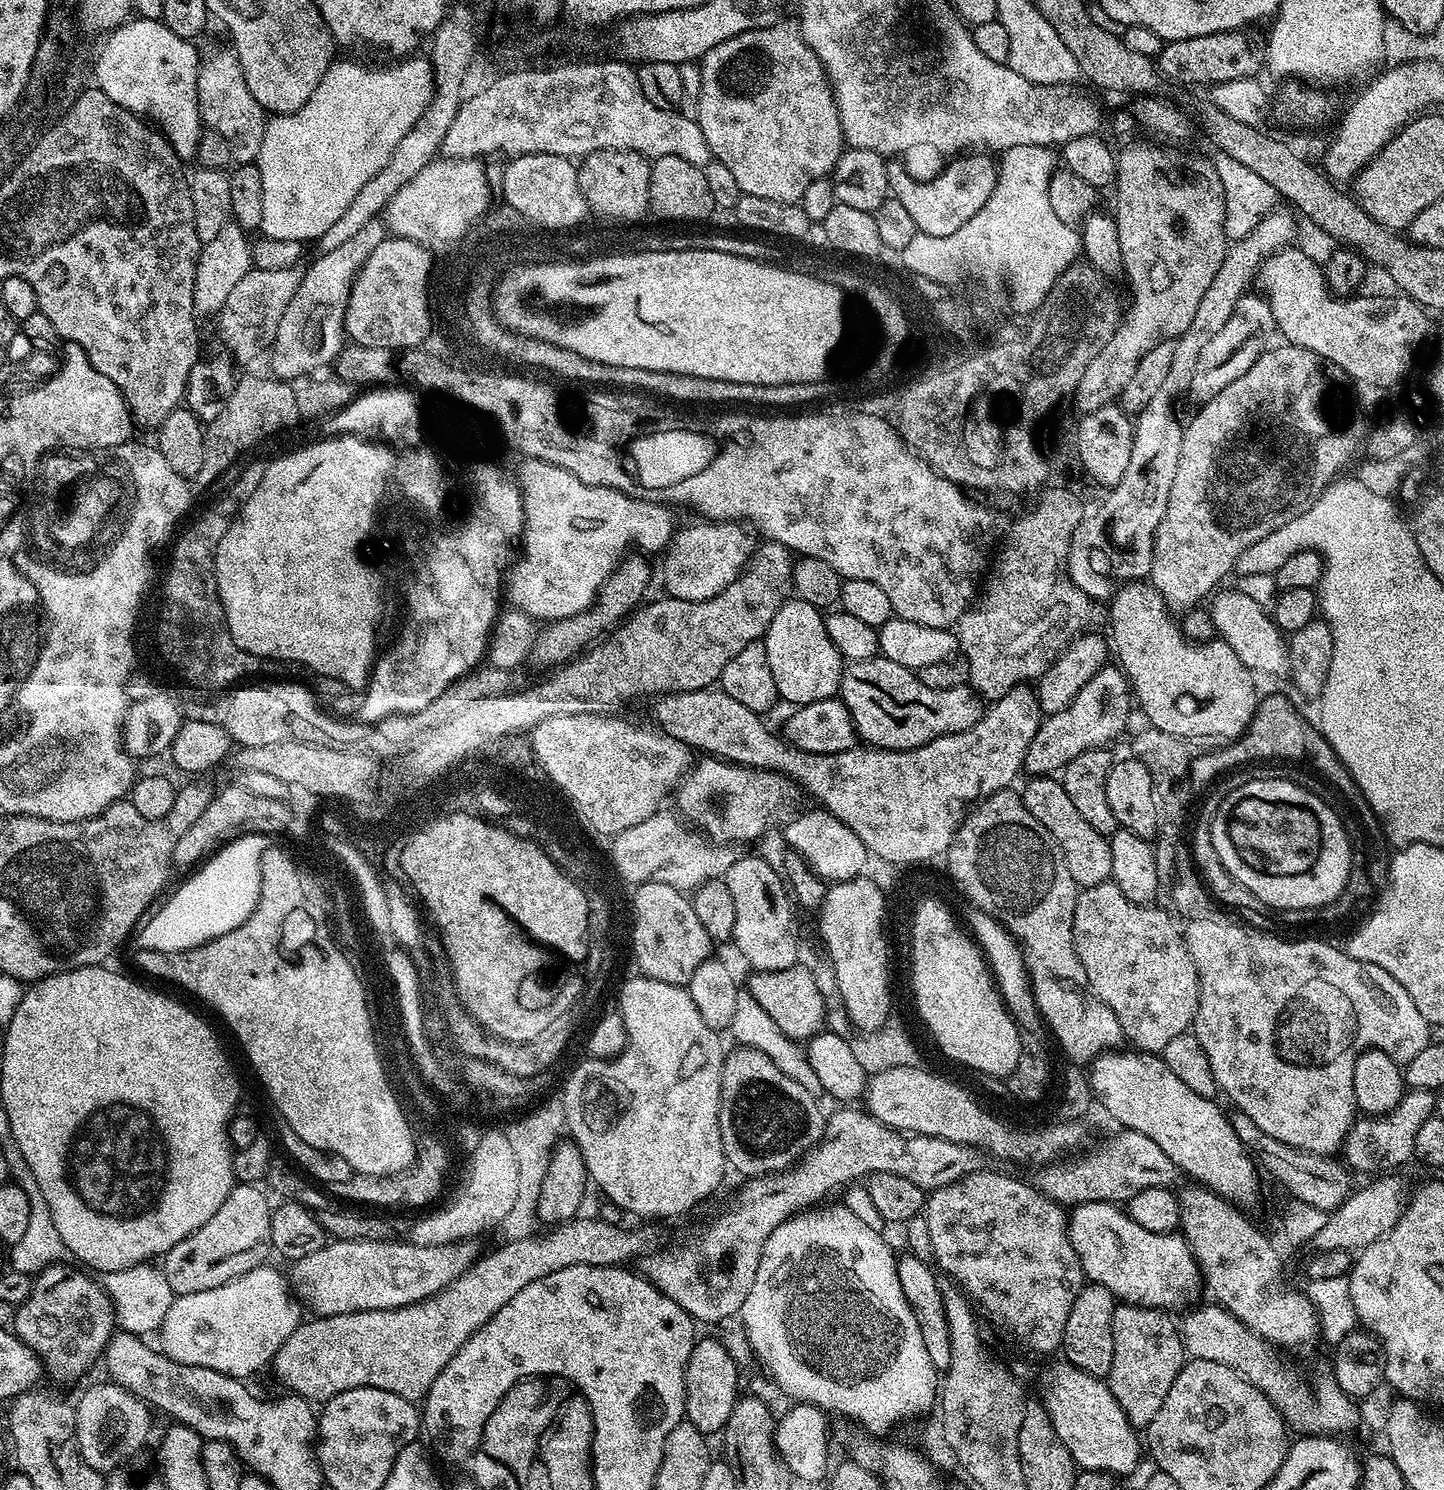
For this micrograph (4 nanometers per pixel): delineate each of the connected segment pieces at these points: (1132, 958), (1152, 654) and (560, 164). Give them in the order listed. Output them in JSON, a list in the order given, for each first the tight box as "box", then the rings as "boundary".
[{"box":[1074,882,1200,1054],"boundary":[[[1111,882],[1081,888],[1077,891],[1074,906],[1074,946],[1092,992],[1114,1010],[1124,1027],[1125,1041],[1141,1052],[1160,1054],[1171,1040],[1178,1038],[1178,1034],[1191,1029],[1200,1001],[1200,983],[1194,962],[1186,950],[1181,925],[1171,911],[1163,912],[1156,907],[1130,902],[1130,898]]]},{"box":[1107,580,1258,742],"boundary":[[[1134,580],[1131,584],[1123,584],[1120,588],[1116,589],[1115,595],[1112,597],[1112,599],[1109,601],[1108,604],[1108,613],[1107,613],[1107,621],[1110,622],[1110,644],[1116,659],[1116,656],[1120,661],[1118,661],[1119,667],[1122,669],[1125,676],[1128,677],[1129,685],[1132,689],[1132,695],[1134,697],[1135,703],[1138,705],[1139,711],[1140,708],[1142,711],[1144,711],[1144,716],[1146,719],[1148,719],[1147,723],[1151,725],[1151,727],[1157,728],[1158,730],[1162,730],[1166,734],[1174,734],[1175,736],[1181,736],[1182,738],[1194,738],[1195,736],[1210,736],[1215,738],[1217,741],[1220,742],[1231,742],[1236,739],[1236,737],[1240,736],[1244,733],[1244,731],[1250,726],[1250,718],[1254,714],[1254,710],[1256,709],[1257,703],[1258,703],[1258,691],[1256,692],[1256,684],[1254,681],[1252,681],[1252,676],[1254,677],[1253,669],[1247,668],[1246,665],[1242,662],[1242,658],[1238,658],[1238,654],[1234,654],[1234,650],[1230,650],[1230,646],[1228,643],[1225,642],[1225,640],[1219,639],[1219,638],[1213,638],[1210,640],[1206,640],[1203,642],[1197,642],[1194,640],[1187,640],[1186,637],[1184,637],[1180,633],[1180,625],[1177,623],[1175,619],[1170,615],[1169,610],[1167,606],[1164,605],[1164,599],[1162,598],[1162,594],[1158,594],[1158,590],[1154,585],[1152,585],[1150,582],[1145,582],[1144,580]]]},{"box":[500,154,590,230],"boundary":[[[526,154],[525,156],[513,156],[507,161],[504,168],[504,177],[500,180],[500,188],[504,191],[503,203],[514,207],[525,221],[533,220],[549,230],[572,229],[583,225],[584,215],[589,215],[590,209],[582,190],[578,186],[577,165],[567,156],[555,156],[554,154]]]}]

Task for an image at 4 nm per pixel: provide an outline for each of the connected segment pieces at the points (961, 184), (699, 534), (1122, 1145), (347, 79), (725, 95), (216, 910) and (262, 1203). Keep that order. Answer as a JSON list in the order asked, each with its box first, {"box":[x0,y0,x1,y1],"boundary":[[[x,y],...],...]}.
[{"box":[886,150,998,238],"boundary":[[[980,150],[969,151],[967,154],[949,159],[944,165],[944,169],[932,180],[915,180],[905,170],[899,159],[892,158],[888,160],[888,169],[886,170],[888,191],[891,199],[902,202],[903,208],[912,215],[917,232],[925,232],[927,236],[934,238],[946,238],[946,234],[954,234],[954,230],[966,226],[966,222],[970,222],[970,218],[974,218],[974,214],[978,214],[978,210],[982,210],[982,206],[986,206],[986,198],[990,198],[990,194],[996,185],[996,173],[998,171],[997,161],[991,160],[991,158],[993,159],[991,155]]]},{"box":[663,522,753,604],"boundary":[[[699,522],[689,528],[677,527],[663,553],[664,588],[672,600],[693,604],[714,598],[740,577],[752,559],[753,533],[740,522]]]},{"box":[1034,1130,1181,1206],"boundary":[[[1127,1130],[1117,1133],[1117,1136],[1071,1158],[1061,1158],[1037,1167],[1034,1183],[1038,1191],[1061,1206],[1075,1206],[1086,1202],[1106,1202],[1120,1206],[1132,1200],[1134,1194],[1142,1194],[1142,1190],[1172,1188],[1175,1180],[1181,1179],[1180,1169],[1174,1162],[1170,1162],[1170,1158],[1166,1158],[1166,1154],[1162,1154],[1162,1146],[1146,1138],[1146,1134]]]},{"box":[254,54,435,242],"boundary":[[[416,54],[397,64],[400,64],[397,68],[382,72],[378,68],[363,68],[352,60],[336,58],[300,109],[273,115],[265,123],[262,150],[254,163],[262,174],[262,222],[259,231],[267,239],[316,242],[338,218],[342,218],[358,190],[390,161],[395,147],[422,117],[435,93],[431,59],[424,57],[423,60],[420,54]]]},{"box":[694,22,846,204],"boundary":[[[777,22],[765,28],[752,28],[726,42],[718,42],[718,46],[714,46],[714,50],[710,50],[704,59],[699,61],[698,68],[700,68],[700,89],[695,89],[694,92],[694,118],[698,122],[702,134],[706,134],[706,142],[710,146],[713,157],[717,161],[720,159],[721,166],[732,175],[733,182],[741,188],[739,191],[743,195],[754,198],[770,198],[770,202],[795,204],[802,200],[807,187],[812,182],[827,177],[831,173],[832,167],[836,165],[841,152],[846,147],[844,135],[838,118],[836,99],[832,93],[832,83],[828,81],[828,75],[818,58],[818,54],[814,54],[814,50],[810,50],[810,46],[806,46],[800,33],[799,23],[783,24],[783,22]]]},{"box":[137,833,272,952],"boundary":[[[248,833],[217,849],[137,931],[139,949],[184,952],[212,941],[246,922],[261,894],[262,854],[272,846],[265,833]]]},{"box":[162,1183,273,1296],"boundary":[[[237,1183],[232,1192],[222,1202],[218,1214],[206,1222],[206,1226],[198,1226],[194,1234],[182,1238],[178,1246],[174,1246],[162,1257],[162,1267],[166,1274],[166,1282],[170,1282],[170,1290],[176,1296],[185,1296],[186,1294],[198,1294],[198,1290],[214,1290],[214,1286],[222,1286],[250,1270],[261,1267],[264,1260],[270,1256],[272,1239],[270,1238],[270,1218],[272,1217],[273,1205],[268,1204],[264,1197],[265,1189],[255,1184]]]}]

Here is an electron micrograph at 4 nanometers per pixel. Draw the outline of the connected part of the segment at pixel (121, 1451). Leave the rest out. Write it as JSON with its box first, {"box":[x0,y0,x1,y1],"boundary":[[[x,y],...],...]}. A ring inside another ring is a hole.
{"box":[75,1382,153,1474],"boundary":[[[111,1382],[103,1383],[90,1385],[81,1394],[80,1401],[75,1401],[76,1445],[86,1466],[101,1474],[112,1474],[147,1442],[153,1413],[149,1405],[130,1390]]]}

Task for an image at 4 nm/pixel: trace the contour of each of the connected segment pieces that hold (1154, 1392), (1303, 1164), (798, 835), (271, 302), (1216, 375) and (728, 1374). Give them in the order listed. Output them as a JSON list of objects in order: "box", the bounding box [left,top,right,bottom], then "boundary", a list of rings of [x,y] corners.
[{"box":[1106,1302,1186,1430],"boundary":[[[1123,1302],[1117,1303],[1114,1310],[1114,1362],[1106,1383],[1137,1430],[1147,1429],[1154,1414],[1158,1414],[1162,1402],[1166,1402],[1166,1394],[1170,1394],[1170,1386],[1174,1386],[1174,1378],[1178,1378],[1186,1363],[1184,1337],[1180,1335],[1177,1321],[1168,1316],[1171,1315],[1163,1308],[1143,1308],[1140,1304]]]},{"box":[1230,1113,1354,1213],"boundary":[[[1233,1113],[1230,1122],[1234,1126],[1234,1132],[1239,1141],[1252,1153],[1263,1173],[1266,1176],[1268,1174],[1288,1190],[1295,1201],[1329,1213],[1337,1209],[1352,1194],[1354,1190],[1353,1175],[1339,1159],[1286,1146],[1285,1143],[1278,1142],[1276,1138],[1263,1134],[1246,1115]]]},{"box":[784,807,870,882],"boundary":[[[813,807],[813,812],[804,812],[796,816],[784,828],[784,840],[787,847],[807,862],[808,867],[825,882],[838,880],[855,880],[870,861],[868,847],[850,830],[850,826],[843,824],[832,812],[825,812],[823,808]]]},{"box":[216,265,302,363],"boundary":[[[301,265],[282,267],[278,270],[253,267],[234,286],[216,319],[223,338],[228,341],[230,348],[228,350],[237,363],[250,362],[271,347],[283,311],[286,310],[286,306],[290,304],[296,289],[301,284],[302,276]]]},{"box":[1188,295,1277,402],"boundary":[[[1252,295],[1241,296],[1234,314],[1230,314],[1222,330],[1218,330],[1218,334],[1214,334],[1214,338],[1210,338],[1210,342],[1202,350],[1196,363],[1194,378],[1188,387],[1190,396],[1193,396],[1196,402],[1214,398],[1222,390],[1226,390],[1226,386],[1230,386],[1234,378],[1242,378],[1242,374],[1246,374],[1246,370],[1250,370],[1250,366],[1254,366],[1254,362],[1269,347],[1268,339],[1271,338],[1272,332],[1274,336],[1277,331],[1274,314],[1263,295]]]},{"box":[684,1339,741,1434],"boundary":[[[697,1339],[696,1345],[690,1350],[690,1362],[686,1362],[686,1378],[684,1389],[684,1415],[698,1430],[705,1434],[723,1433],[726,1422],[730,1418],[730,1410],[734,1410],[740,1388],[741,1369],[730,1358],[728,1347],[723,1339]]]}]

